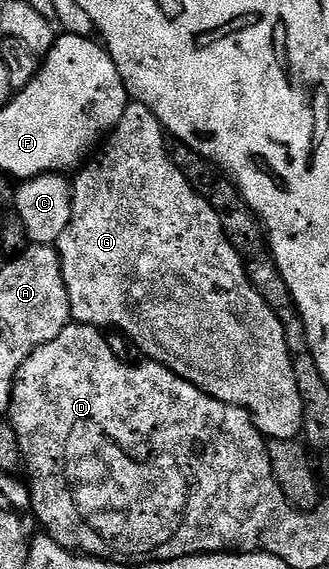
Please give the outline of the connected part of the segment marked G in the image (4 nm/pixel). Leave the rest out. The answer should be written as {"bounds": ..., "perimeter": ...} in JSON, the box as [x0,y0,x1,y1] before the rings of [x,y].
{"bounds":[56,103,304,440],"perimeter":[[[127,103],[124,114],[113,132],[105,137],[100,150],[95,151],[92,158],[87,159],[77,169],[76,175],[78,177],[73,177],[72,180],[72,218],[68,226],[64,226],[64,234],[60,234],[56,245],[64,274],[64,286],[68,286],[71,321],[75,324],[90,324],[99,330],[121,332],[123,336],[128,337],[131,344],[142,351],[147,361],[163,364],[168,370],[192,382],[192,386],[196,386],[201,392],[207,392],[220,402],[243,408],[263,436],[270,440],[298,440],[302,436],[304,402],[300,398],[300,386],[296,386],[294,357],[288,350],[284,326],[277,314],[268,306],[268,302],[264,302],[264,298],[260,298],[260,294],[250,285],[242,255],[226,237],[217,210],[186,181],[184,174],[180,174],[180,170],[172,162],[168,136],[156,114],[152,114],[152,110],[148,110],[148,106],[143,104]]]}

